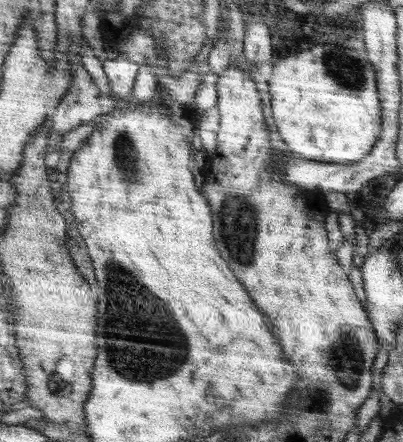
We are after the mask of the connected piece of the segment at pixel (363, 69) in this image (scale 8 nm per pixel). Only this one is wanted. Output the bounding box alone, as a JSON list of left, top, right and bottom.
[268,44,381,163]

